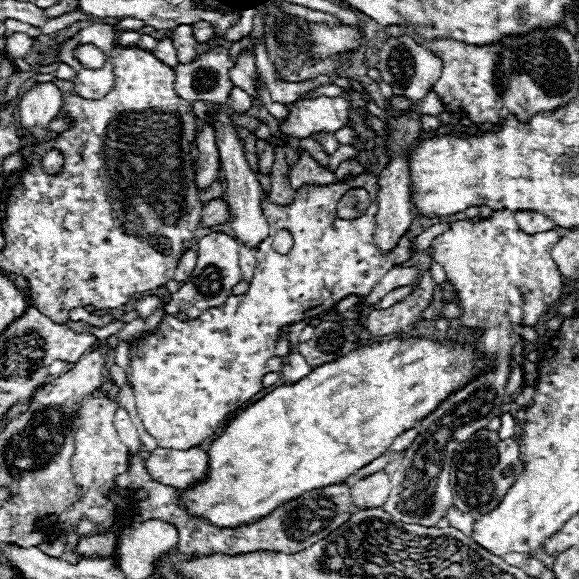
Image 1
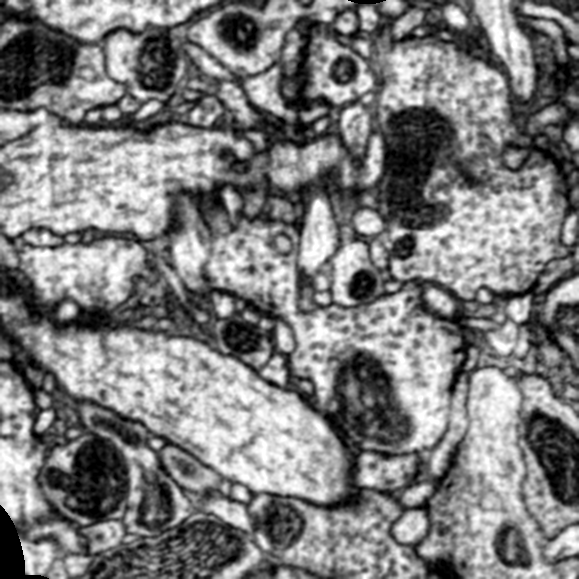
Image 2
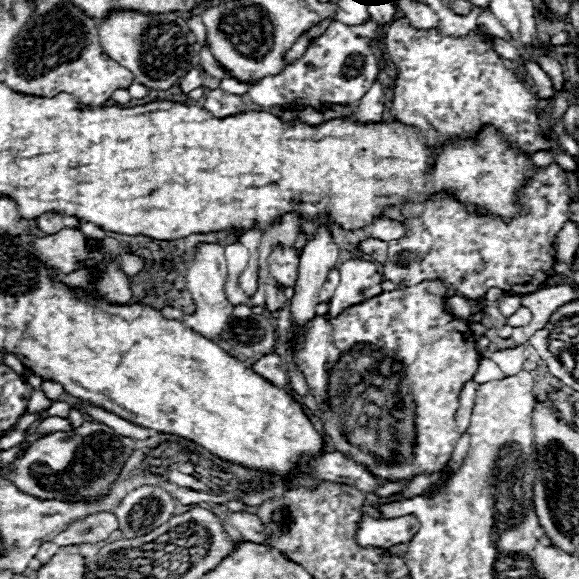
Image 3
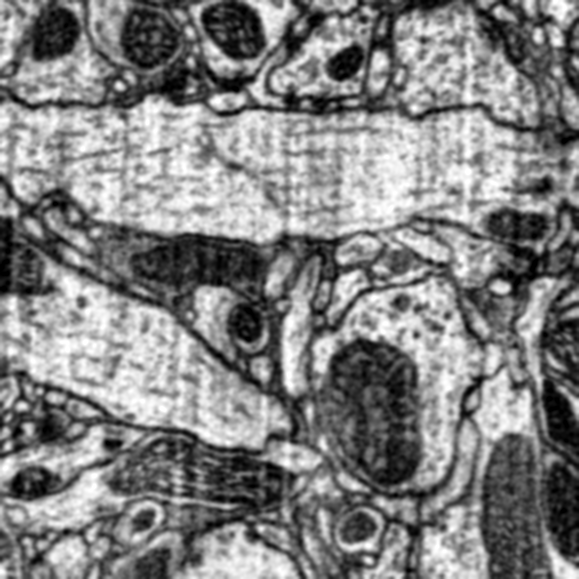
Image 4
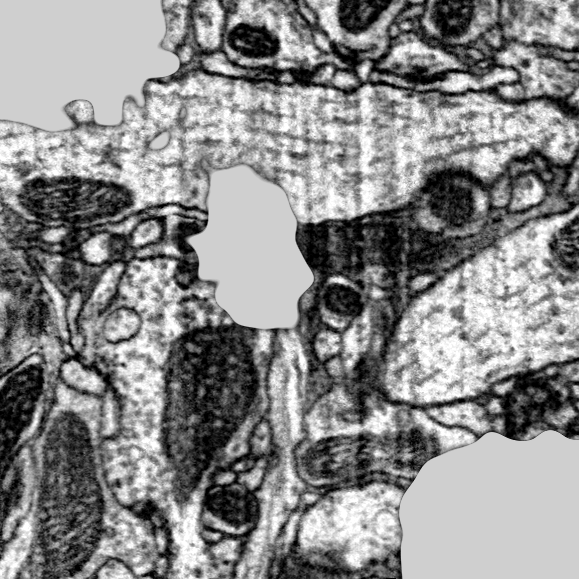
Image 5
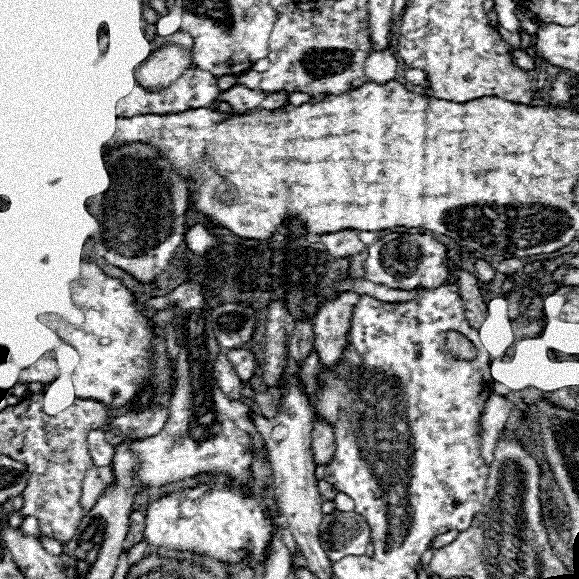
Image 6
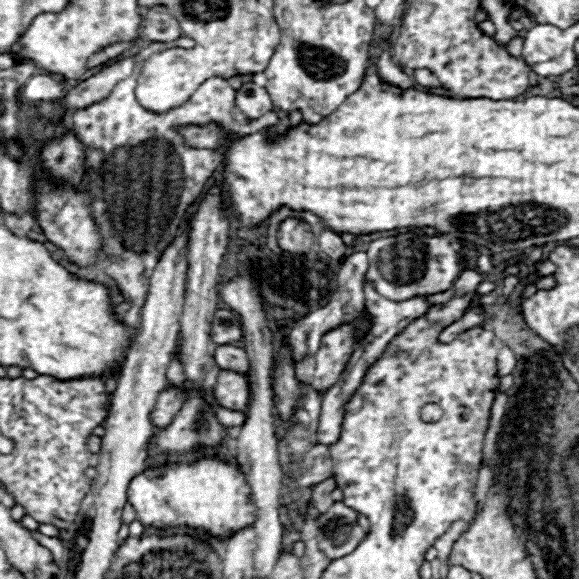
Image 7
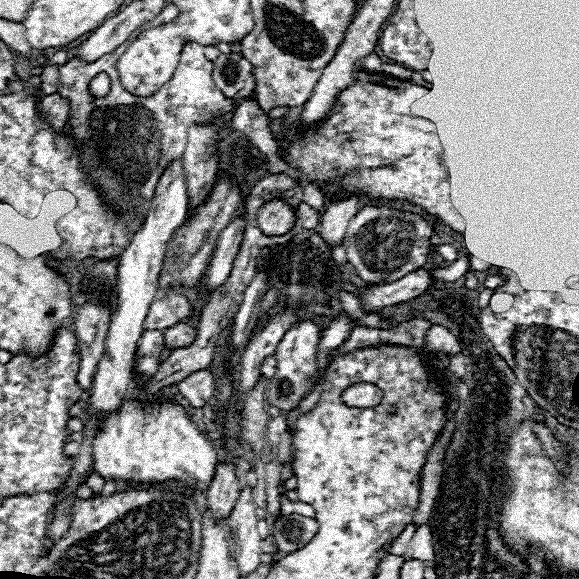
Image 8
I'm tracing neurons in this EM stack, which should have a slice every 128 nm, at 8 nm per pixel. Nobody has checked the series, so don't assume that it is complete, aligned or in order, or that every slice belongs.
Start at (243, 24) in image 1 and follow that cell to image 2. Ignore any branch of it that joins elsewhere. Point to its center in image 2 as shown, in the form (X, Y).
(361, 46)

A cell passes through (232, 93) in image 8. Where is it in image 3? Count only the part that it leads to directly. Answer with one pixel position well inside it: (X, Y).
(219, 103)

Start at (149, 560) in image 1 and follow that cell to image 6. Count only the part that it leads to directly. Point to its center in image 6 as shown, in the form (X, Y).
(344, 533)

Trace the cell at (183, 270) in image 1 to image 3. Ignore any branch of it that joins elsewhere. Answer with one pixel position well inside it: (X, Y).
(376, 249)

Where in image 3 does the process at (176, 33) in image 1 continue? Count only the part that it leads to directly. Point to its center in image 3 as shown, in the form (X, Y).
(383, 10)

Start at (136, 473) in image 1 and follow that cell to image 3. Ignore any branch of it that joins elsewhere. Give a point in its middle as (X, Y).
(318, 529)

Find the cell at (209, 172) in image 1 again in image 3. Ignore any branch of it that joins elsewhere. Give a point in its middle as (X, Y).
(370, 110)

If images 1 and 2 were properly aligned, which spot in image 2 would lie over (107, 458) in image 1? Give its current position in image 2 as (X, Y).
(473, 451)

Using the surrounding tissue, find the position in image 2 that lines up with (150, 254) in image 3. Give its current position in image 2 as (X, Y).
(143, 262)

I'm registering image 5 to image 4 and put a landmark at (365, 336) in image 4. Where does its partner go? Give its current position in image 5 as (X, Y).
(218, 313)

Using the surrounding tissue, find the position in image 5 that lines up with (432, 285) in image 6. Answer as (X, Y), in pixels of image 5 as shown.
(152, 261)

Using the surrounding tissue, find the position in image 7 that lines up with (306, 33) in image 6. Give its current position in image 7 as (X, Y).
(312, 40)

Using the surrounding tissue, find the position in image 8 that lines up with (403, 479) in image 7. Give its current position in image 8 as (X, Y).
(363, 477)

